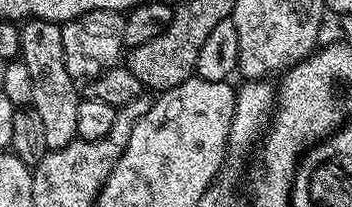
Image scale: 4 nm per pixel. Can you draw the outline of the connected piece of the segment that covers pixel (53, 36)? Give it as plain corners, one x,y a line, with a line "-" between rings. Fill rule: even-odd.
30,19
19,24
20,29
20,54
19,58
30,72
32,88
32,102
30,107
37,111
38,118
42,121
43,134
46,136
46,145
49,151
70,145
77,138
78,129
78,105
80,104
81,92
76,92
77,80
70,77
70,69
66,69
66,52
62,50
62,26
41,19

